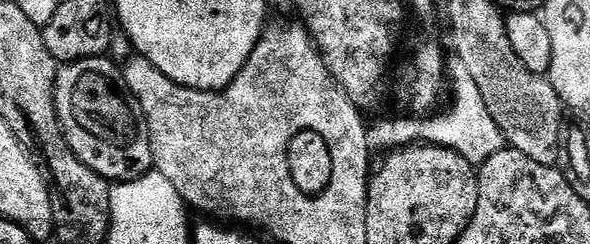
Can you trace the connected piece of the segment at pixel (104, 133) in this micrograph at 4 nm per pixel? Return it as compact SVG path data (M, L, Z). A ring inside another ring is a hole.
M108 57L78 59L74 63L65 63L56 73L56 112L60 118L60 127L64 131L70 149L94 173L103 179L125 183L147 175L153 170L152 135L148 132L148 122L140 112L140 102L133 97L124 83L124 73Z

